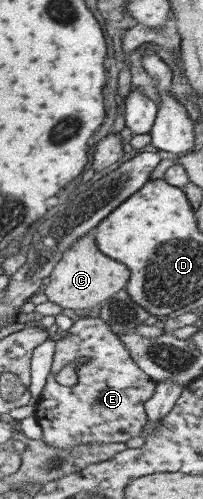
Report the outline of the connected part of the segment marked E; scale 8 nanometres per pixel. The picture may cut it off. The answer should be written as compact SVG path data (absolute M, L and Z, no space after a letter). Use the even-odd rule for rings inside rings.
M81 317L66 330L66 335L60 337L54 344L51 369L45 378L45 384L38 399L33 400L35 406L33 417L41 427L42 441L53 448L68 449L78 444L94 443L125 443L128 439L142 435L142 429L147 424L143 403L153 394L155 381L140 371L129 356L123 343L117 338L109 325L102 319ZM75 357L88 357L84 364L75 367L78 377L72 387L62 387L54 380L54 376Z

